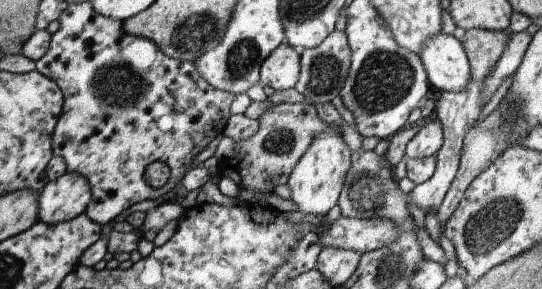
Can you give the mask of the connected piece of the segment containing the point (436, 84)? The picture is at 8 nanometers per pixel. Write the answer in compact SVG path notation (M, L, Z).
M447 33L431 35L423 41L420 59L433 93L466 89L472 74L462 42Z

